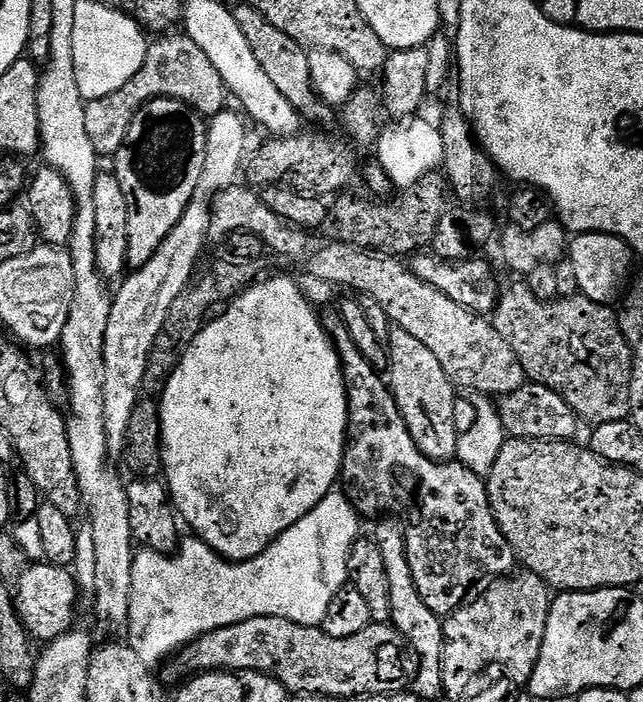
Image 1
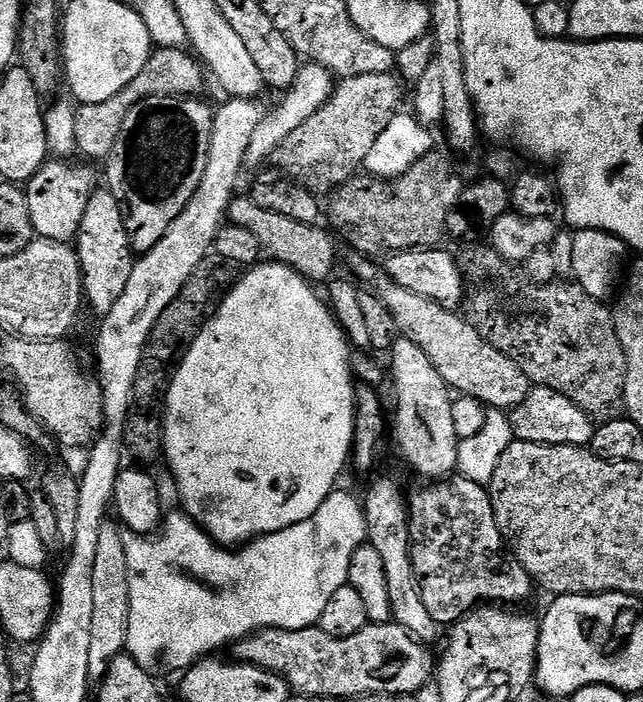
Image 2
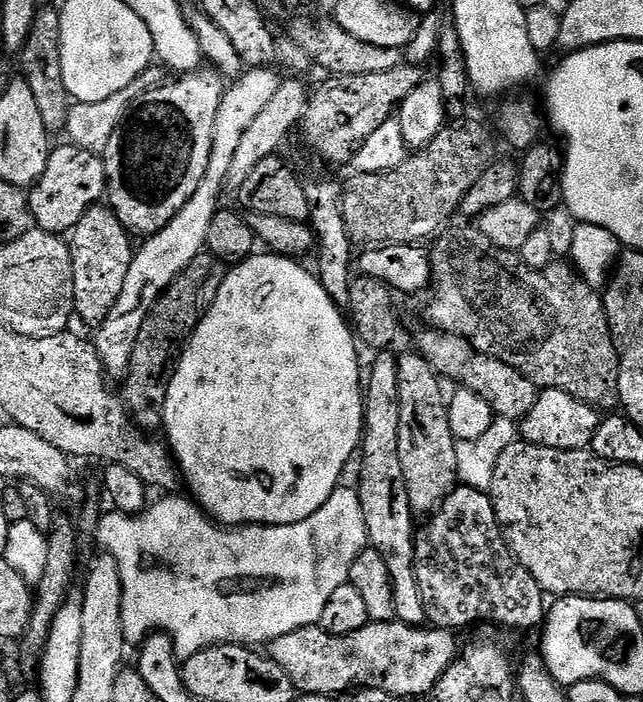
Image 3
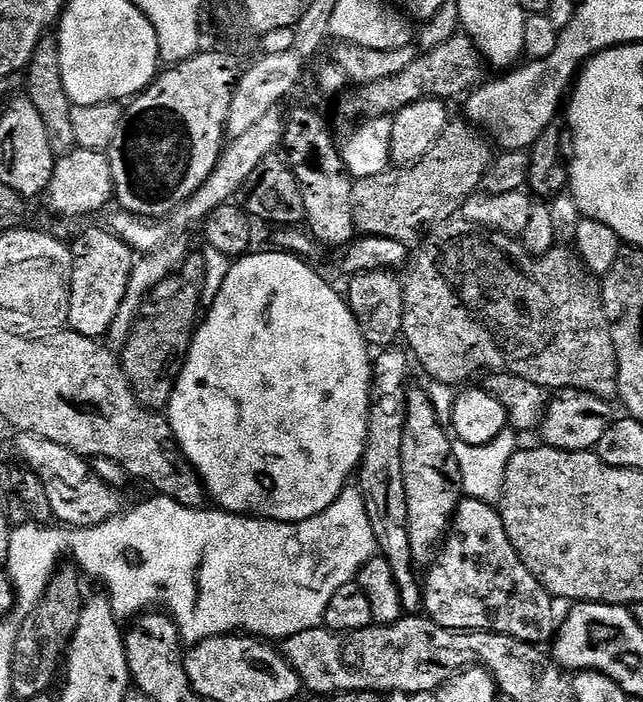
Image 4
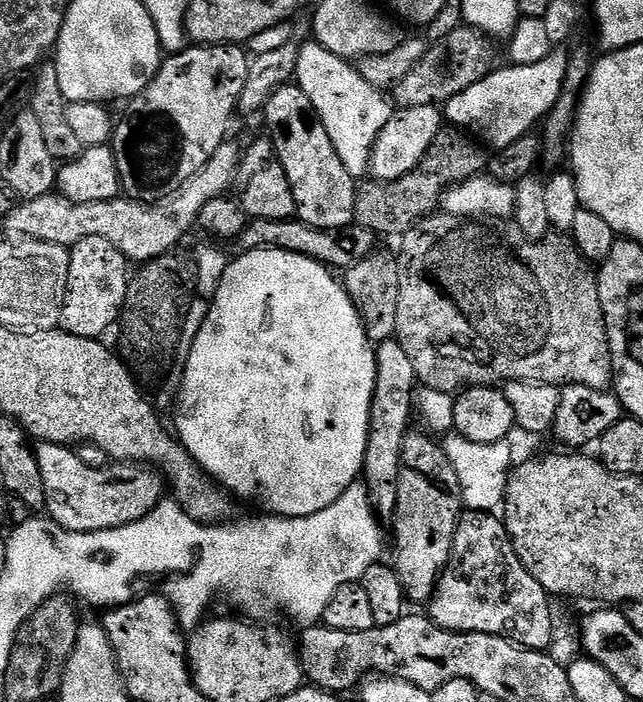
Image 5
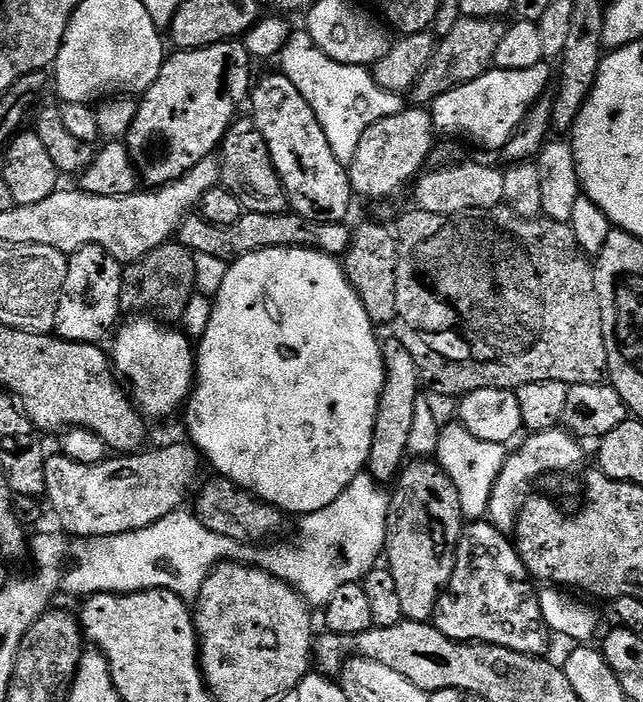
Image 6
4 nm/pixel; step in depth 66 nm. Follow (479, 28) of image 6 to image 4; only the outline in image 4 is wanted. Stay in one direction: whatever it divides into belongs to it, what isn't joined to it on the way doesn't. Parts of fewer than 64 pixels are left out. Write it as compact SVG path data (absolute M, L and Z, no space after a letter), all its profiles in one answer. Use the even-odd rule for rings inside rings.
M457 34L450 38L450 42L442 42L442 46L434 50L421 51L414 58L414 62L406 66L406 70L399 71L391 78L353 87L353 92L349 91L343 97L344 112L348 116L360 116L359 118L394 117L404 107L428 97L452 102L455 96L463 97L485 79L484 68L486 69L486 61L480 55L476 43L467 34Z

